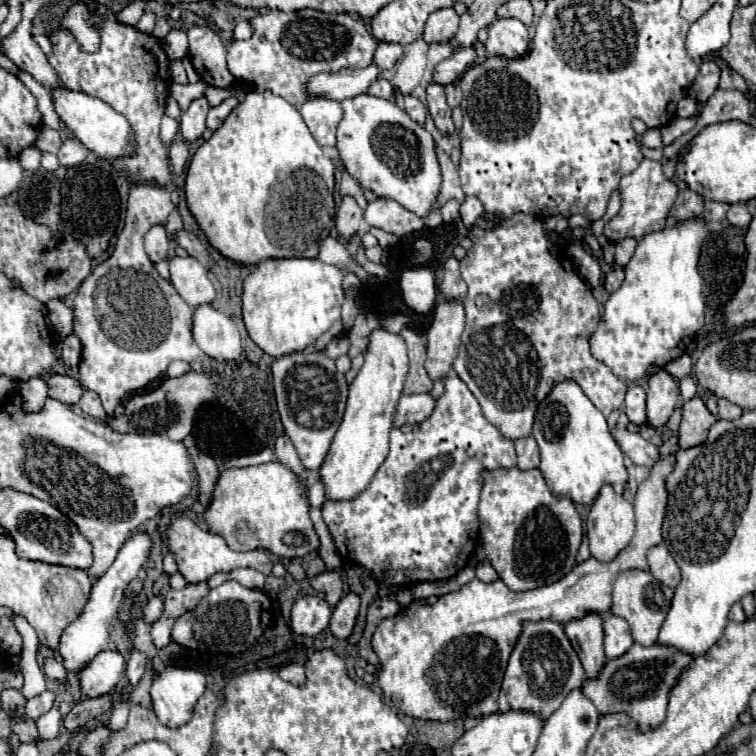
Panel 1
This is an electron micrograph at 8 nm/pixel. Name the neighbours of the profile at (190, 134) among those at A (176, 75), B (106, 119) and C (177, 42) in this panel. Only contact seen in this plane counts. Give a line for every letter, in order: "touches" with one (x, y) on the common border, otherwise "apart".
A: apart
B: apart
C: apart

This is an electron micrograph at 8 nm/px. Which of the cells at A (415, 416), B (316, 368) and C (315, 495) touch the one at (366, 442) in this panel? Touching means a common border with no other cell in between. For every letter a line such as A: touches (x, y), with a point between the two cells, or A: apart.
A: touches (396, 410)
B: touches (336, 429)
C: touches (323, 485)

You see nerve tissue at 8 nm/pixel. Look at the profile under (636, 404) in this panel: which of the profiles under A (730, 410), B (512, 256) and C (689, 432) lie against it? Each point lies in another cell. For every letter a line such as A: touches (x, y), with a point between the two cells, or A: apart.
A: apart
B: touches (624, 396)
C: apart

